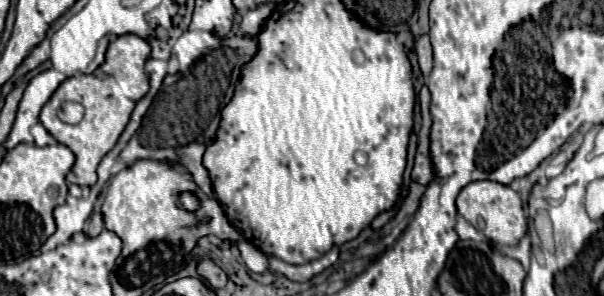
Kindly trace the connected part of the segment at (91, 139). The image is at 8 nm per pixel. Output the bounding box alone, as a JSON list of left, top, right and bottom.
[40,34,150,186]

